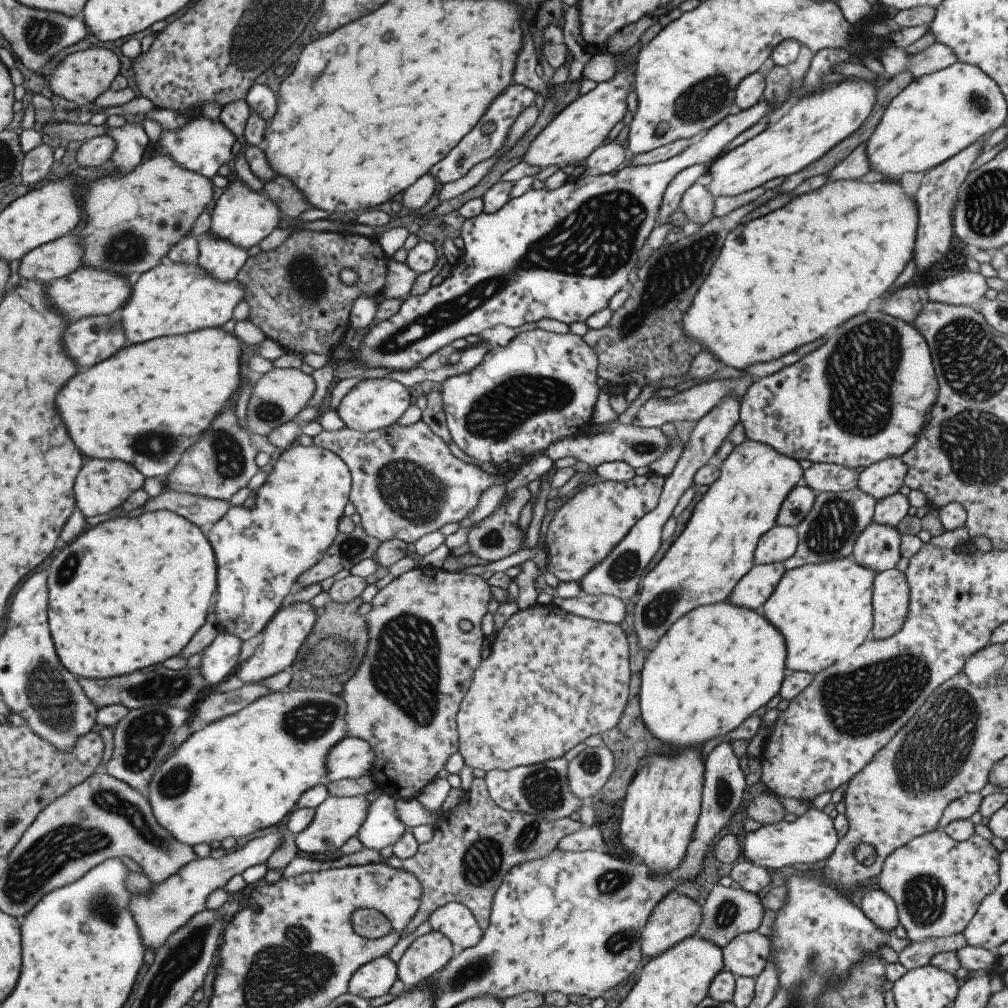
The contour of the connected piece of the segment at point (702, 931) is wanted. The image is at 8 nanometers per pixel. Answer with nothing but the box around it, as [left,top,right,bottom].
[697,885,763,949]

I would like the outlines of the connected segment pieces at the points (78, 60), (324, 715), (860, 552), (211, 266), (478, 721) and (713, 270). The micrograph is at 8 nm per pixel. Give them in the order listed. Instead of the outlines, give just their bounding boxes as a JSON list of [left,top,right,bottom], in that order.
[[47,47,119,107],[147,688,345,847],[851,522,900,573],[197,232,247,282],[456,603,631,772],[681,178,918,371]]

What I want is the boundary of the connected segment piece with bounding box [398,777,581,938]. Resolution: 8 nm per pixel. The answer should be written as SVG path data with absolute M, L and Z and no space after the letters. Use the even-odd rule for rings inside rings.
M472 778L469 789L455 808L436 817L432 838L418 844L413 856L401 861L402 869L413 874L421 884L421 900L415 916L398 938L408 936L429 915L445 903L461 903L476 918L481 932L490 914L491 900L497 886L512 866L543 858L564 837L581 828L580 821L563 817L541 820L517 811L503 810L489 798L483 778Z

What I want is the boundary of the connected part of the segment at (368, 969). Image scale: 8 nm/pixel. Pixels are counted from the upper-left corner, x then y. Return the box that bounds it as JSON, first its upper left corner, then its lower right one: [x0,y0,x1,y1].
[346,955,397,1000]

